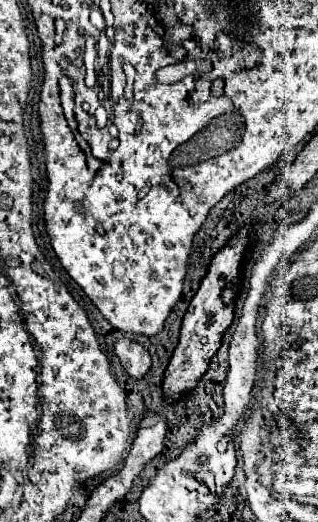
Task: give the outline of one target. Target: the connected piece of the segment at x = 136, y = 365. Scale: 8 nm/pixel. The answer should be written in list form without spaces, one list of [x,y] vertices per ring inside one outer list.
[[[119,339],[115,343],[115,355],[119,357],[123,369],[135,379],[145,377],[145,373],[151,367],[151,357],[149,357],[147,349],[131,339]]]

